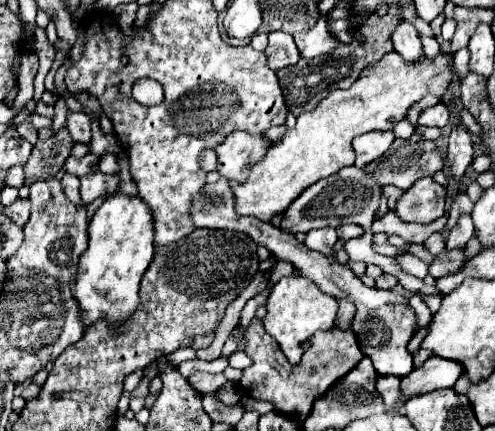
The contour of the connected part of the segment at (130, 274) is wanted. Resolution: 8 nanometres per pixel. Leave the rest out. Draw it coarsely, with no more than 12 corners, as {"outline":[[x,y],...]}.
{"outline":[[110,195],[94,213],[72,295],[84,327],[140,303],[152,211]]}

